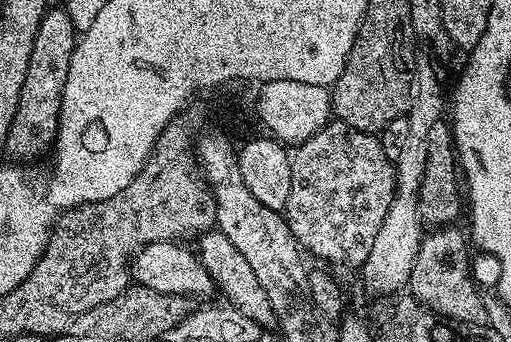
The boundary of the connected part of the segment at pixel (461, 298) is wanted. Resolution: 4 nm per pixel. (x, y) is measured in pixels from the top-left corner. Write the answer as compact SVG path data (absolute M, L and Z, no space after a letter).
M446 224L441 228L431 229L423 237L408 290L418 305L431 310L439 318L445 318L454 324L481 326L486 320L484 294L483 291L478 291L478 286L470 275L470 254L466 251L467 235L463 231L462 235L456 227L454 224Z

